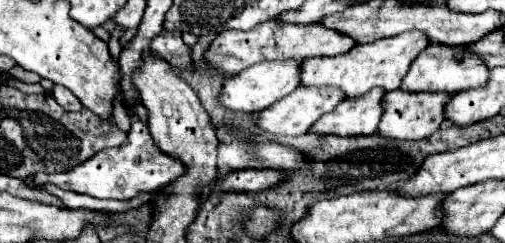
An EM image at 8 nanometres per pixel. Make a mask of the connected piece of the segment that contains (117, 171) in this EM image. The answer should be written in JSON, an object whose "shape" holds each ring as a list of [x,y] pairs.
{"shape":[[[128,110],[130,116],[130,132],[128,138],[132,138],[132,142],[120,146],[118,150],[104,150],[98,152],[96,156],[92,156],[92,160],[86,160],[84,164],[72,168],[72,172],[38,172],[36,176],[30,176],[30,182],[34,186],[46,186],[46,184],[54,184],[60,186],[64,190],[72,190],[72,192],[80,192],[80,194],[88,194],[92,198],[114,198],[114,200],[130,200],[138,194],[148,194],[154,192],[162,186],[166,186],[168,182],[176,180],[182,172],[184,166],[178,158],[164,154],[152,140],[148,126],[134,114]]]}

